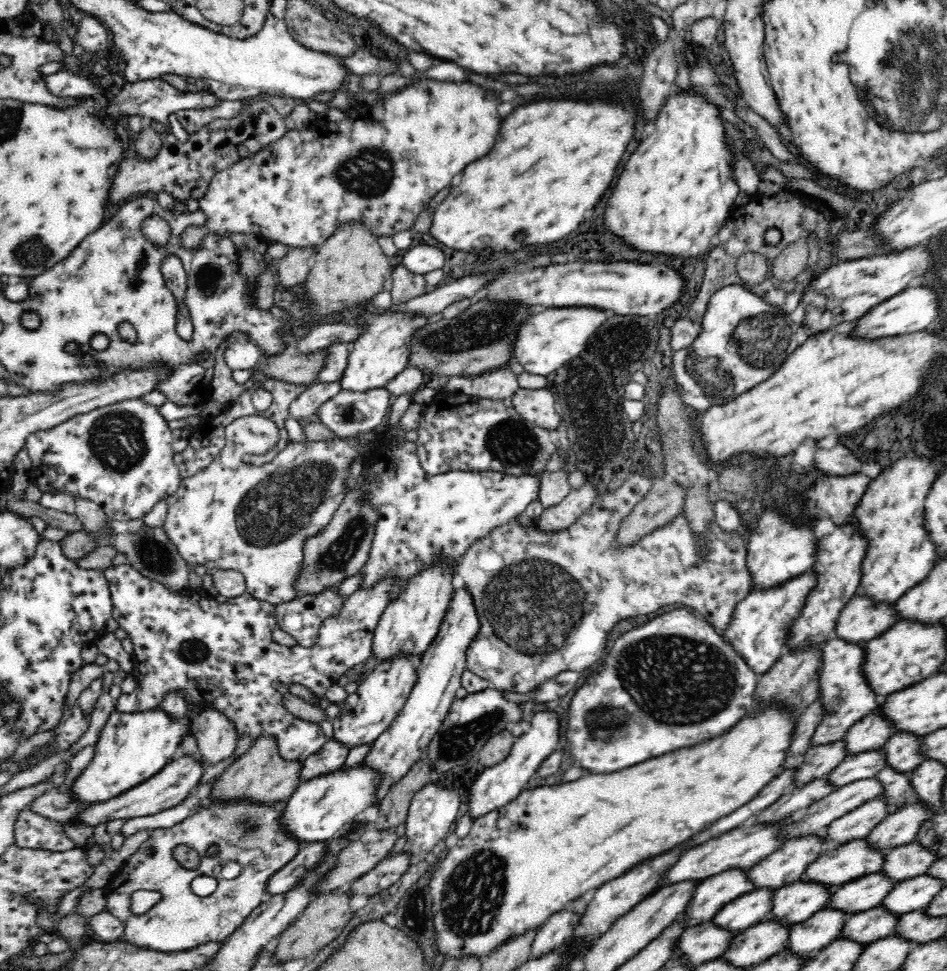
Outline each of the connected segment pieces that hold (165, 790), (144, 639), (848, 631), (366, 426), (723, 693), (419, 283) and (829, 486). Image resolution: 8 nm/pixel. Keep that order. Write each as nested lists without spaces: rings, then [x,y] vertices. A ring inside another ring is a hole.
[[[179,753],[163,769],[160,769],[160,772],[147,778],[138,786],[111,799],[91,802],[87,805],[86,810],[76,817],[76,820],[96,828],[100,832],[104,825],[113,819],[125,818],[130,820],[140,816],[152,816],[158,811],[172,808],[188,798],[188,795],[191,794],[190,791],[199,786],[202,776],[204,776],[204,762],[194,754],[189,756]]]
[[[129,564],[109,566],[104,574],[110,585],[113,618],[119,622],[119,628],[128,632],[133,644],[133,669],[138,673],[136,684],[140,687],[140,692],[122,694],[115,702],[115,711],[132,713],[152,710],[162,704],[162,698],[170,690],[176,690],[185,696],[188,713],[193,716],[193,720],[200,712],[215,708],[235,723],[238,736],[250,733],[255,739],[260,733],[272,733],[276,735],[281,754],[287,760],[302,762],[323,748],[326,736],[317,723],[298,719],[288,713],[280,705],[282,694],[288,694],[288,687],[292,684],[298,684],[322,696],[332,682],[343,681],[360,669],[372,654],[374,631],[380,615],[392,600],[392,592],[399,586],[398,577],[386,575],[372,586],[357,589],[347,596],[340,614],[320,626],[318,642],[312,648],[304,648],[298,644],[286,647],[274,643],[272,630],[277,628],[275,606],[258,602],[246,592],[236,598],[229,598],[224,604],[218,604],[209,594],[195,599],[183,594],[172,594],[159,582],[148,580]]]
[[[858,592],[841,610],[834,636],[864,644],[880,636],[899,619],[894,606],[895,603],[878,601],[872,595]]]
[[[371,388],[364,392],[350,389],[342,389],[330,400],[324,401],[317,409],[316,416],[320,424],[336,436],[336,438],[349,439],[360,434],[371,433],[373,429],[380,426],[386,414],[389,414],[390,393],[384,388]]]
[[[686,609],[671,610],[654,617],[643,626],[640,625],[634,628],[634,630],[629,630],[622,634],[622,636],[614,642],[612,648],[610,648],[610,652],[608,652],[608,656],[604,658],[604,662],[600,664],[600,670],[596,670],[596,672],[586,680],[586,684],[576,692],[572,704],[570,704],[570,728],[567,731],[567,737],[572,744],[569,748],[573,749],[572,755],[574,755],[574,759],[580,761],[587,772],[594,774],[616,772],[616,770],[622,770],[622,768],[640,764],[640,762],[644,762],[644,758],[656,758],[656,756],[662,756],[662,754],[666,754],[666,752],[678,750],[678,748],[682,748],[682,746],[696,744],[696,742],[702,742],[702,740],[712,738],[712,736],[720,736],[722,732],[732,729],[732,726],[736,726],[748,712],[752,712],[752,708],[755,708],[756,700],[754,700],[754,698],[756,690],[756,672],[754,672],[750,664],[746,663],[746,659],[740,657],[738,651],[722,637],[722,632],[715,626],[712,626],[706,619],[698,618],[698,614],[695,612],[690,613]],[[608,712],[612,713],[614,717],[618,715],[618,722],[614,722],[614,720],[604,722],[604,716],[606,717]]]
[[[402,263],[392,269],[391,302],[393,306],[405,304],[411,298],[420,296],[425,286],[424,276],[411,272]]]
[[[860,472],[850,476],[824,474],[807,491],[807,512],[816,520],[829,516],[836,526],[850,522],[855,524],[854,510],[858,508],[858,502],[862,500],[870,483],[871,480]]]

